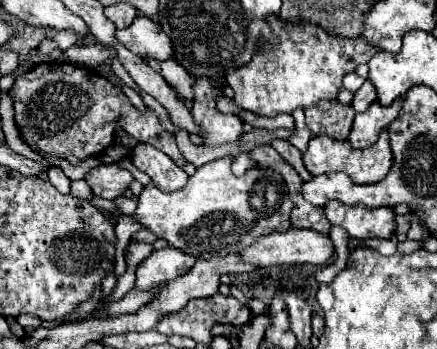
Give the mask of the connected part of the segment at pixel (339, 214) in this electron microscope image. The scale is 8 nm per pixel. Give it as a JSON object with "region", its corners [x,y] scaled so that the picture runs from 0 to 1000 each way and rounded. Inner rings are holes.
{"region":[[[755,576],[741,593],[741,610],[760,645],[783,645],[810,685],[892,685],[906,668],[906,616],[897,593],[842,599],[838,587]]]}

